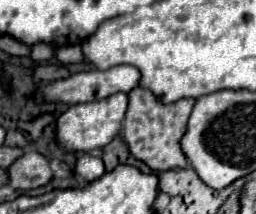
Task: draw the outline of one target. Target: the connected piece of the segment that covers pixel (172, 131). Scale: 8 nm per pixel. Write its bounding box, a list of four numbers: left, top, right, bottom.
[124,88,194,172]

